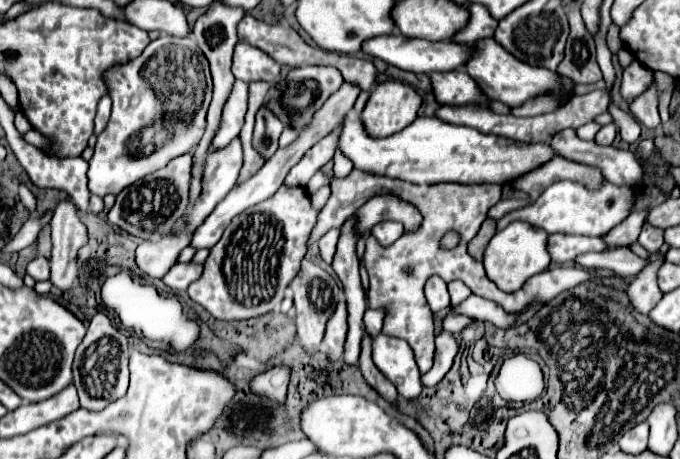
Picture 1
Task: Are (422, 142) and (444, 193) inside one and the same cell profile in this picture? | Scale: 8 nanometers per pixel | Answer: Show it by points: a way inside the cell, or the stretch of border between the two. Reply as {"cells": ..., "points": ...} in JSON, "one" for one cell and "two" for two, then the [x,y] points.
{"cells":"two","points":[[354,168],[421,185],[439,183],[503,185]]}

